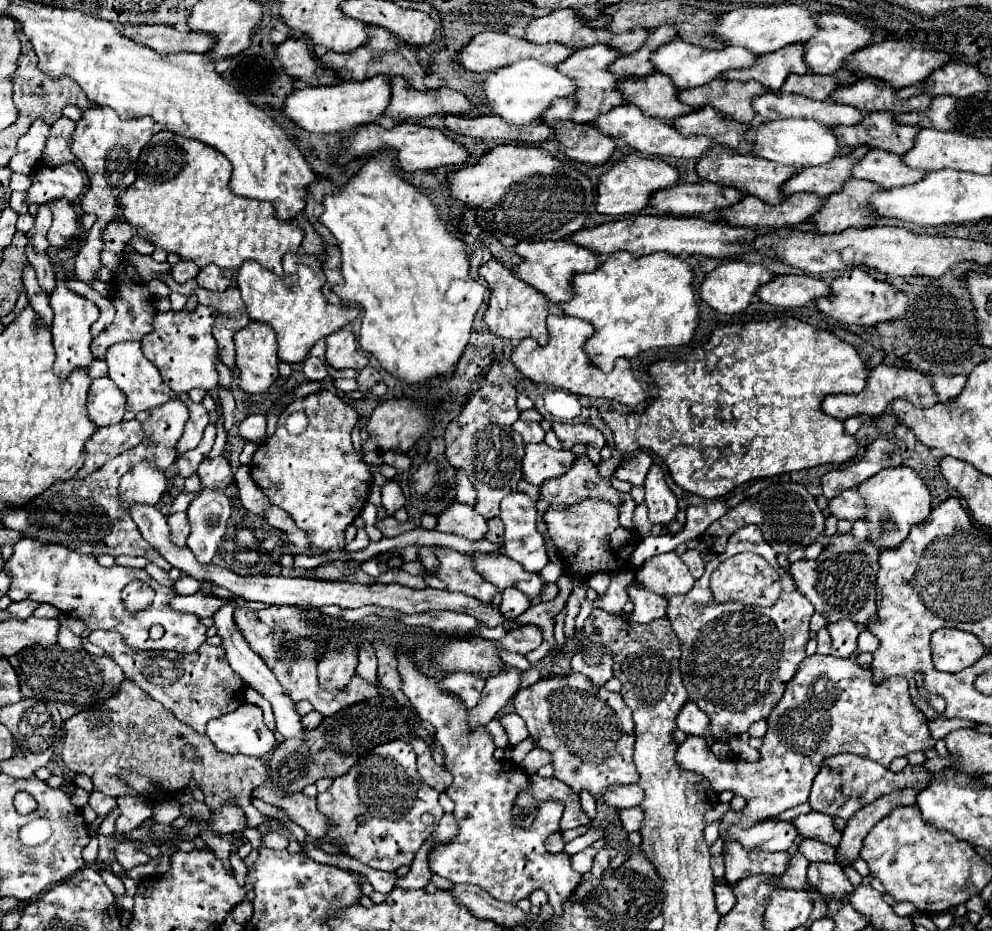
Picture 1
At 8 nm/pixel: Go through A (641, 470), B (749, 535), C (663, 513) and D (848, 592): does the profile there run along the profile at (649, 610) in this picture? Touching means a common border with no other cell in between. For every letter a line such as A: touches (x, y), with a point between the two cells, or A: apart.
A: apart
B: touches (666, 606)
C: apart
D: apart

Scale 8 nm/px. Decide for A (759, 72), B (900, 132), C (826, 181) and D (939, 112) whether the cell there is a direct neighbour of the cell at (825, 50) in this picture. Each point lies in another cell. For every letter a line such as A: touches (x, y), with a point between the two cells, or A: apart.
A: touches (804, 59)
B: apart
C: apart
D: apart

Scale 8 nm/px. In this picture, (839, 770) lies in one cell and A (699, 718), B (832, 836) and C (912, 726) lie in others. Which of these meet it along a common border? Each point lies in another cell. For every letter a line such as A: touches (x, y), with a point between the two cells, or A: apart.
A: apart
B: touches (825, 814)
C: touches (839, 753)

